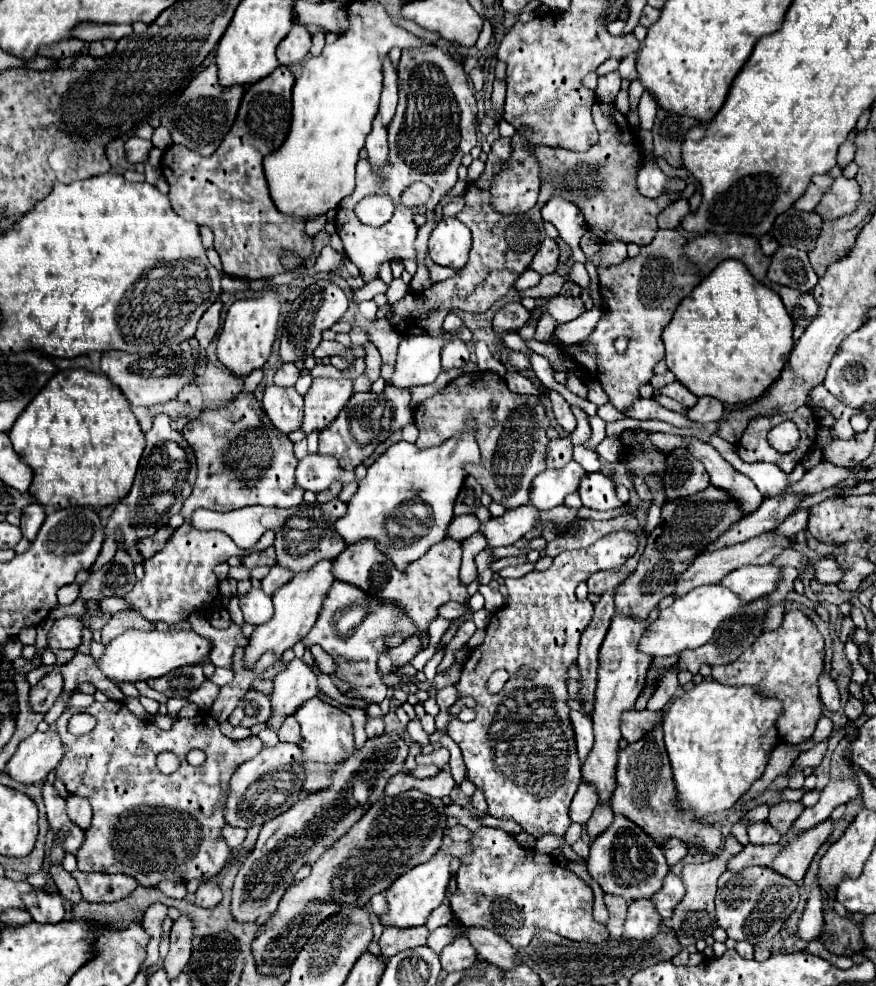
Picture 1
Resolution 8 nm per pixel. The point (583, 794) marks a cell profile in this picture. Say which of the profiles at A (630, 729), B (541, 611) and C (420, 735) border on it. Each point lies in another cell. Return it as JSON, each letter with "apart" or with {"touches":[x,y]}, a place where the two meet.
{"A":"apart","B":{"touches":[571,802]},"C":"apart"}

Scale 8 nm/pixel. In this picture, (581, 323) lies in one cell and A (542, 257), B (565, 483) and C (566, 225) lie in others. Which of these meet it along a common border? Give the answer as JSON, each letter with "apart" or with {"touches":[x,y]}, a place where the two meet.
{"A":"apart","B":"apart","C":"apart"}

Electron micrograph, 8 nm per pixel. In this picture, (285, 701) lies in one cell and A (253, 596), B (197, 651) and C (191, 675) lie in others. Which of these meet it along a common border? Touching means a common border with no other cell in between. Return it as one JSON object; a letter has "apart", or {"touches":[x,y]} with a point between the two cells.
{"A":"apart","B":"apart","C":"apart"}

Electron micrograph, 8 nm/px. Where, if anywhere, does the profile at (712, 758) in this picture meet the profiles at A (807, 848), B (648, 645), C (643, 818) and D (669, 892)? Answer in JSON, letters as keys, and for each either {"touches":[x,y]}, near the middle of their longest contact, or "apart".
{"A":"apart","B":"apart","C":{"touches":[672,778]},"D":"apart"}

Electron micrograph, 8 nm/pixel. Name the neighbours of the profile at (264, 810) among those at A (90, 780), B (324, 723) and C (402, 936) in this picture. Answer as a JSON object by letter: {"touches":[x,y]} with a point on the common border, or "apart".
{"A":{"touches":[229,783]},"B":{"touches":[303,767]},"C":"apart"}

